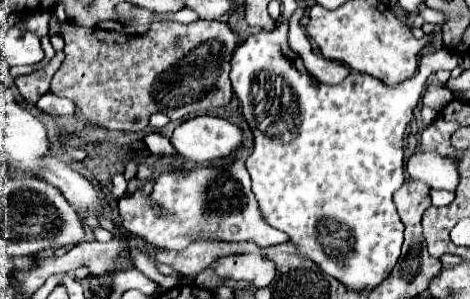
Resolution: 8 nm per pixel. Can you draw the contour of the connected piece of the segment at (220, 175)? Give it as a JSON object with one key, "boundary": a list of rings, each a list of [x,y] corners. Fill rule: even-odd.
{"boundary":[[[236,160],[228,168],[196,168],[190,174],[182,174],[180,166],[166,170],[158,176],[152,190],[152,202],[164,208],[164,218],[152,214],[150,202],[144,202],[138,192],[118,200],[118,212],[126,232],[136,234],[144,242],[158,248],[182,250],[198,238],[242,242],[254,240],[258,246],[272,246],[288,242],[288,236],[268,226],[256,210],[256,198],[250,190],[250,174],[244,162]]]}

